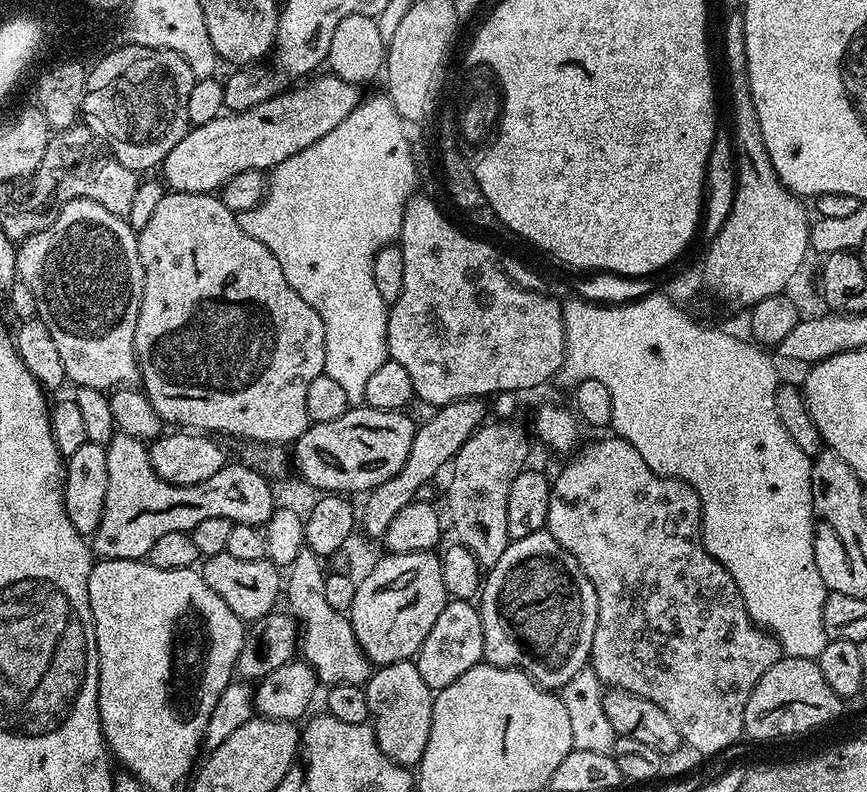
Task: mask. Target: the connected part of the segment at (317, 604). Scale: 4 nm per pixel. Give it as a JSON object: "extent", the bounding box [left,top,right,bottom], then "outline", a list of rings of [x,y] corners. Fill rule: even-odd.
{"extent":[286,546,374,685],"outline":[[[304,546],[294,558],[286,576],[287,611],[298,621],[298,648],[302,658],[316,671],[317,681],[321,685],[368,683],[374,671],[374,665],[362,650],[358,638],[352,629],[351,619],[345,613],[333,610],[326,602],[325,569],[320,569],[321,557]]]}

